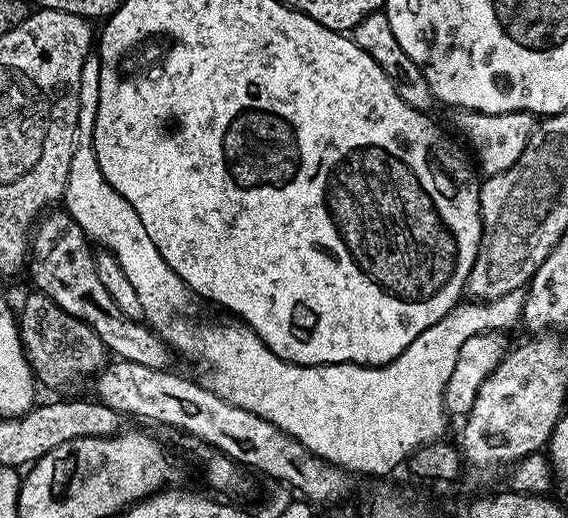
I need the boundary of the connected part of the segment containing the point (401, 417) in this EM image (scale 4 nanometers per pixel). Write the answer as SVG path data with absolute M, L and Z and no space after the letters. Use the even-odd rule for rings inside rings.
M91 54L84 62L84 70L82 71L82 85L80 86L80 110L78 111L78 139L77 147L74 150L74 157L72 158L72 166L68 174L68 182L66 183L66 194L64 197L65 211L69 212L71 218L77 222L80 227L85 230L87 236L98 240L102 243L101 247L105 251L113 252L114 257L120 262L120 270L124 270L128 282L132 282L132 286L136 289L136 295L140 297L140 306L142 307L142 314L145 323L157 332L158 337L165 342L175 353L178 352L182 356L187 356L194 364L199 364L203 368L202 376L200 375L201 383L205 384L220 398L224 398L228 402L232 402L232 406L240 406L244 410L248 410L252 414L256 414L260 418L264 418L268 422L272 422L277 428L288 433L290 436L295 436L302 445L307 448L314 456L324 458L330 464L337 464L339 468L345 470L347 473L353 472L367 472L370 476L382 476L385 472L393 470L397 464L405 465L409 461L410 455L415 452L417 448L422 447L424 444L432 444L435 440L445 437L446 420L448 421L448 413L446 407L442 404L442 395L448 386L448 377L452 374L452 370L456 367L456 354L460 354L460 346L464 346L464 342L468 342L468 338L472 338L481 332L497 332L499 330L506 330L513 320L517 321L522 315L522 302L524 299L521 291L509 292L504 294L498 300L489 302L467 302L459 303L447 316L440 318L440 322L436 322L432 326L428 326L428 330L421 332L418 337L413 340L402 353L398 355L392 362L387 364L379 364L377 366L367 366L365 364L289 364L286 360L282 360L278 355L271 350L262 339L257 336L253 330L241 322L233 322L234 324L193 324L190 320L185 320L182 315L190 308L190 299L192 293L186 284L178 277L172 270L172 266L168 266L168 262L160 254L160 250L156 246L156 242L152 242L152 238L148 238L148 230L144 230L144 222L140 222L140 214L136 214L136 210L132 210L132 206L125 198L118 193L113 186L104 178L104 174L98 165L98 159L94 153L93 147L90 143L94 135L94 115L96 114L96 106L98 105L98 83L100 82L100 64L98 63L97 55Z

